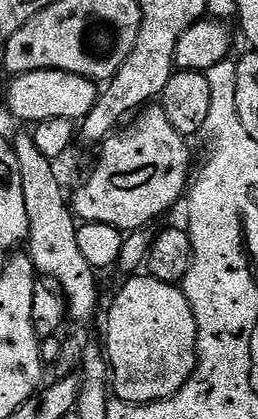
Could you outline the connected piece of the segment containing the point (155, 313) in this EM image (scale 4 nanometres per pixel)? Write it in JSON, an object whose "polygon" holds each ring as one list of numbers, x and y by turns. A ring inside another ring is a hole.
{"polygon":[[150,276,128,277,107,314,109,386,122,402,160,402,171,398,189,380,199,359,193,308,178,285]]}

